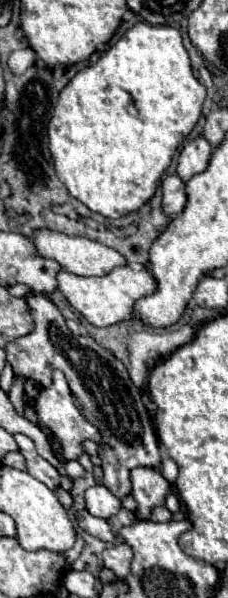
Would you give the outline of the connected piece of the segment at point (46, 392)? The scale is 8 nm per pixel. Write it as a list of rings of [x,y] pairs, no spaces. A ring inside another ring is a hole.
[[[59,369],[53,371],[53,383],[49,387],[41,387],[37,397],[29,397],[27,393],[23,393],[23,405],[25,405],[25,417],[47,435],[49,443],[55,441],[61,445],[61,453],[55,453],[55,457],[61,457],[65,461],[79,459],[85,453],[83,441],[89,439],[89,441],[101,443],[101,433],[81,415],[79,407],[75,405],[75,397],[69,389],[69,383]]]

